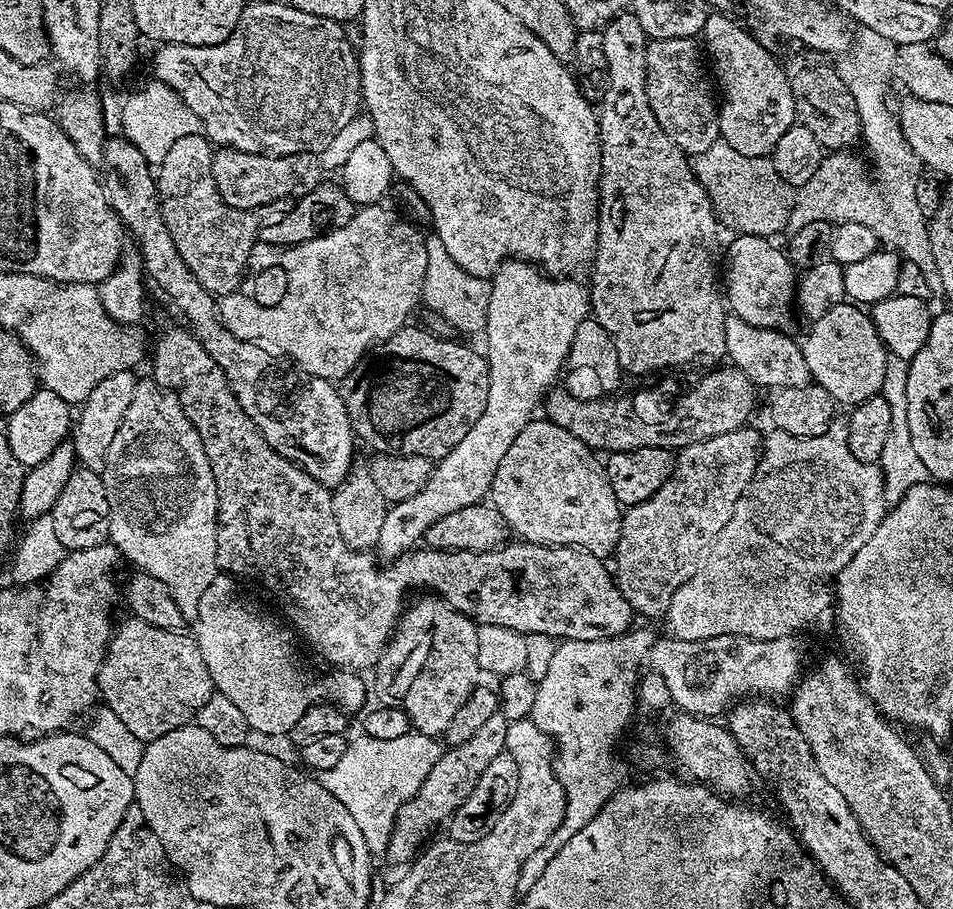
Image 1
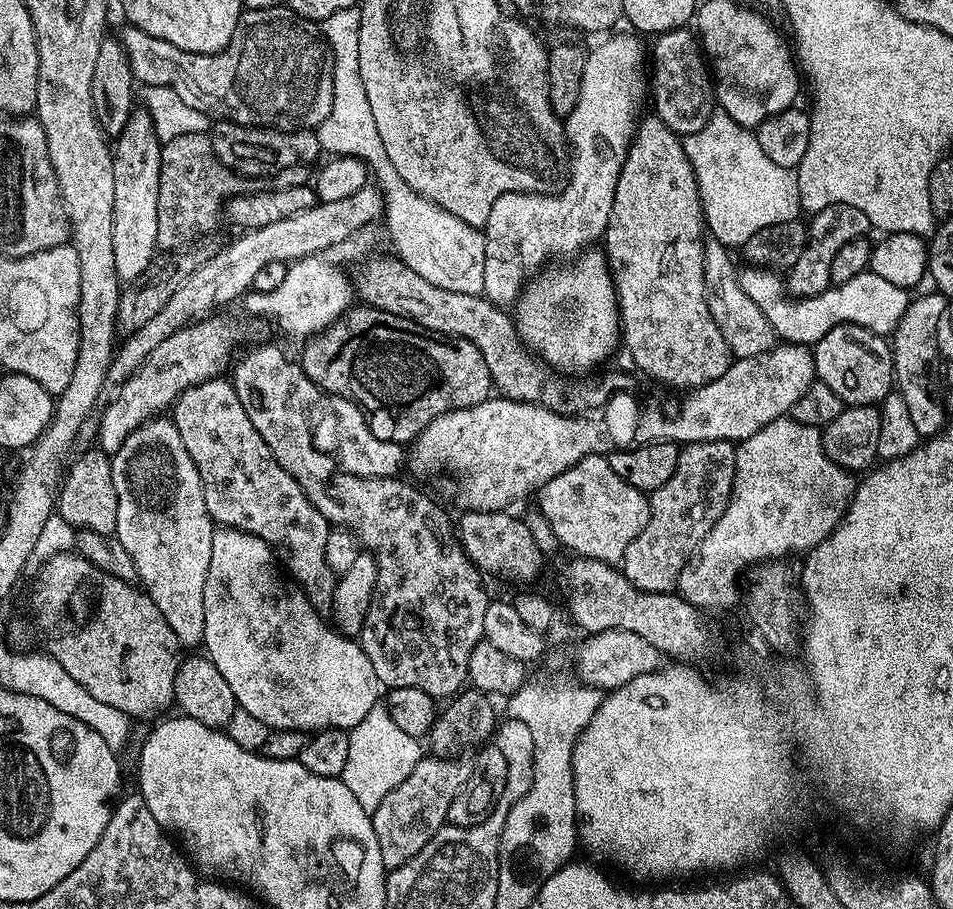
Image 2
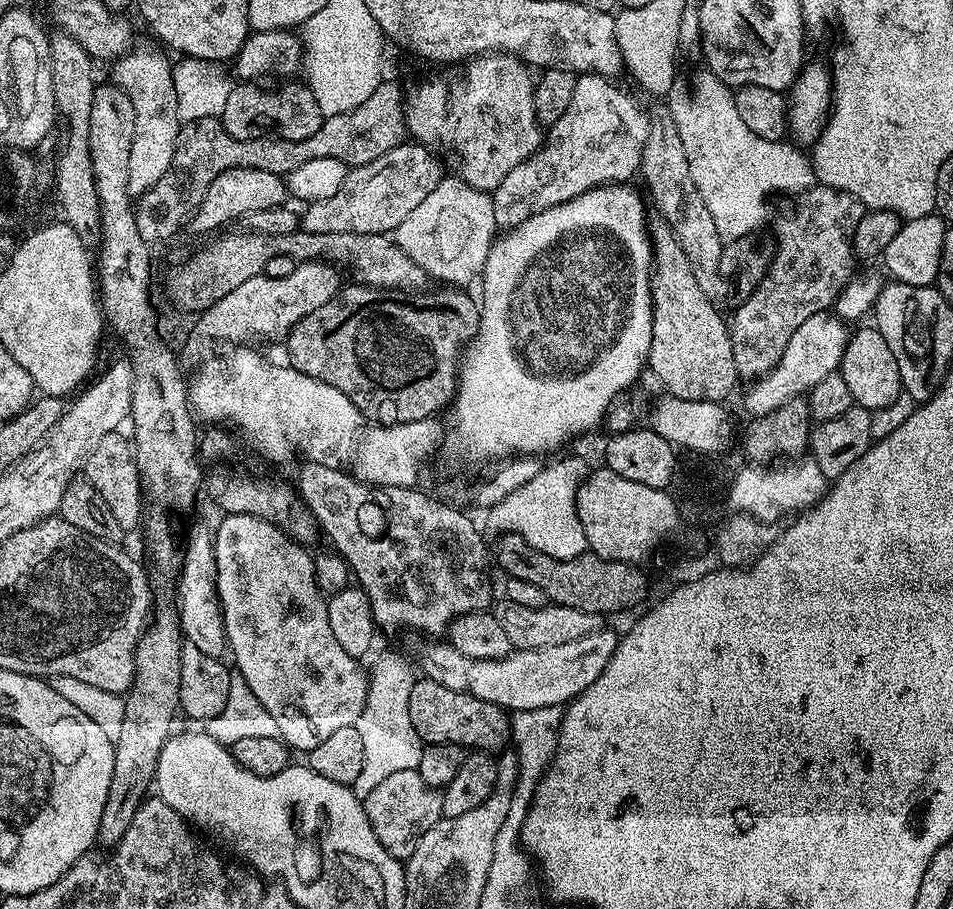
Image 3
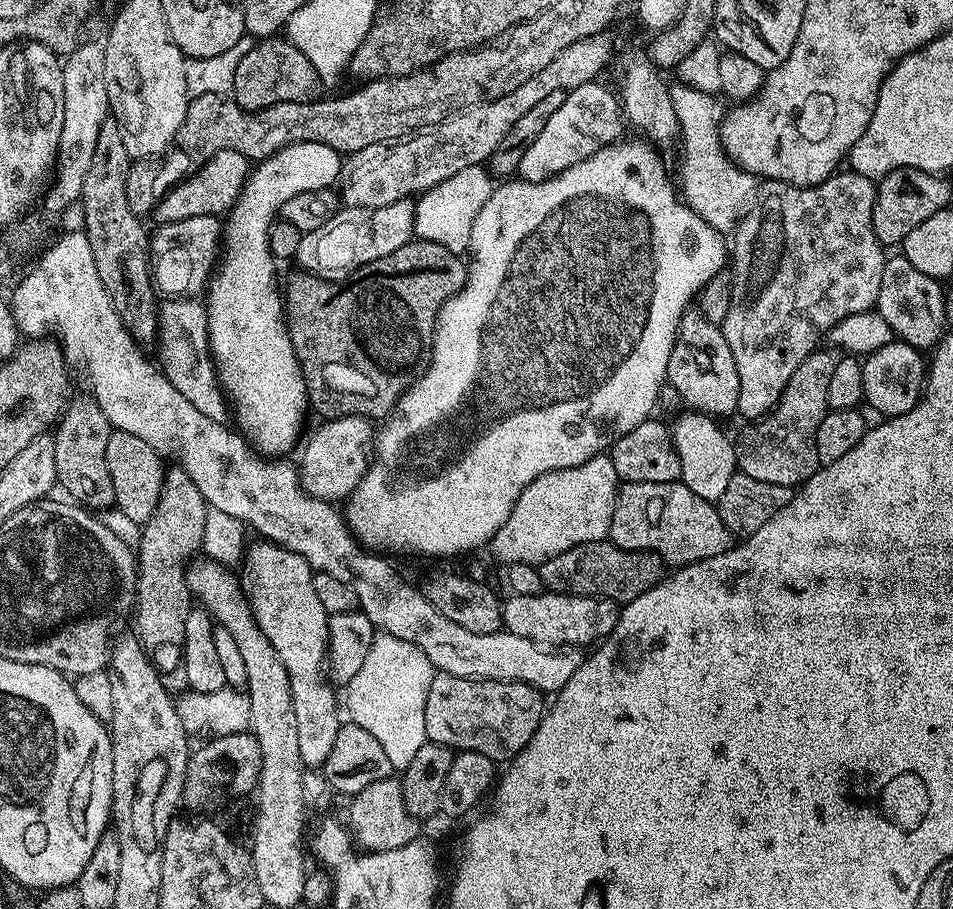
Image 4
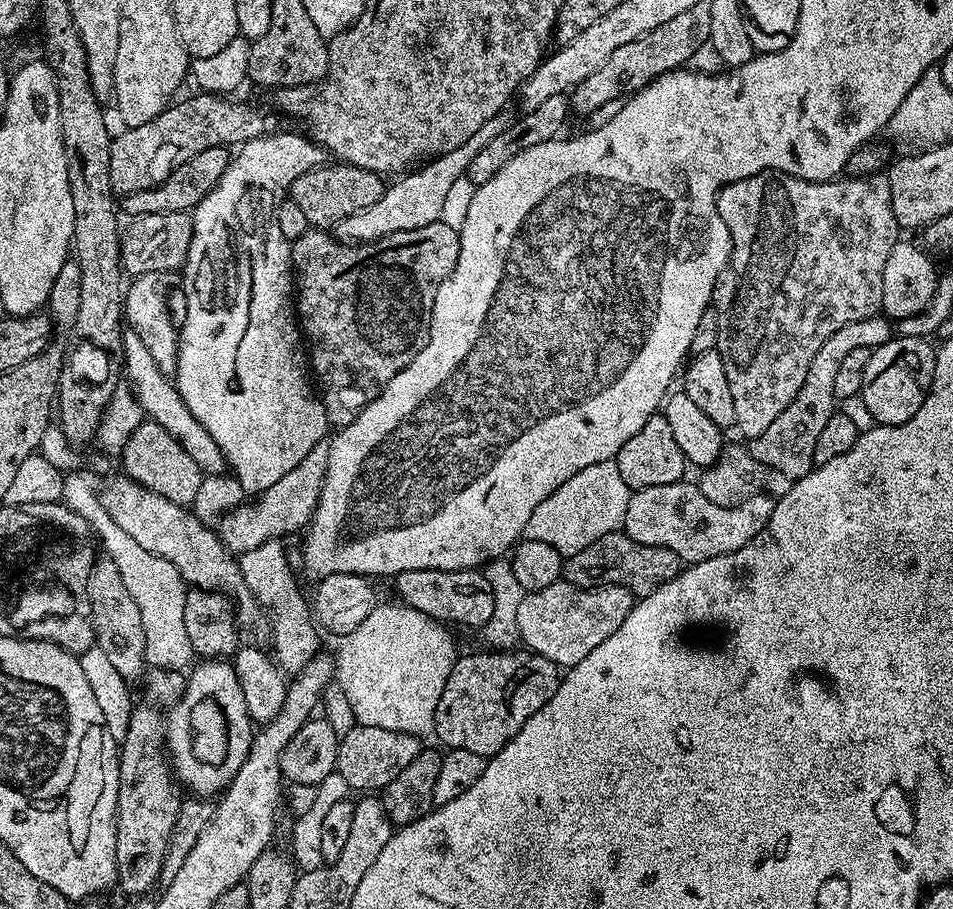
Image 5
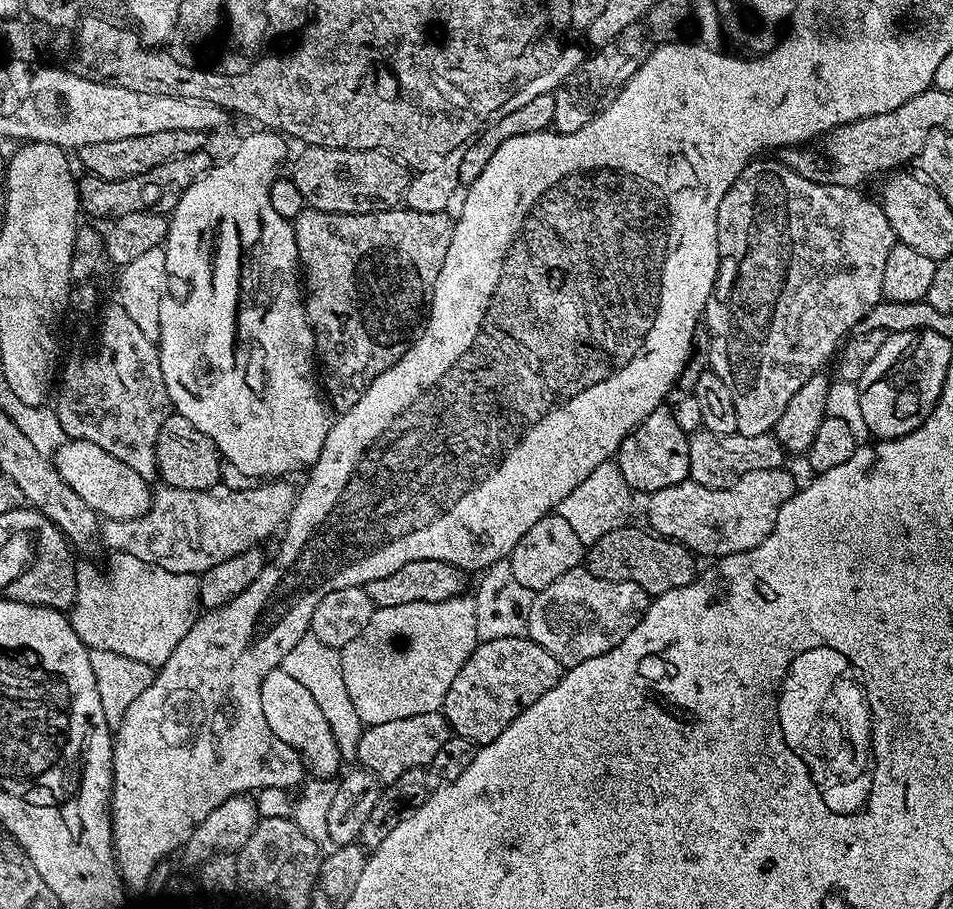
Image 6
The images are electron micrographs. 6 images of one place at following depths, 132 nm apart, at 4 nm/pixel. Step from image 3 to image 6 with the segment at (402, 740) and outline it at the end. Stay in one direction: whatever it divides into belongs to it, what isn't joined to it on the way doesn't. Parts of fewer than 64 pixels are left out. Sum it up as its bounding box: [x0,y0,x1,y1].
[339,594,478,724]

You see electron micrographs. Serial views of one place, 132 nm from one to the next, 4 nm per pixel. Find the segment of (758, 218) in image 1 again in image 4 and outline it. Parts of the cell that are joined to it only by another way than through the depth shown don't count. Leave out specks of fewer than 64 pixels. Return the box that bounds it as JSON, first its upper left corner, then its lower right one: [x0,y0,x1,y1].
[668,82,758,234]

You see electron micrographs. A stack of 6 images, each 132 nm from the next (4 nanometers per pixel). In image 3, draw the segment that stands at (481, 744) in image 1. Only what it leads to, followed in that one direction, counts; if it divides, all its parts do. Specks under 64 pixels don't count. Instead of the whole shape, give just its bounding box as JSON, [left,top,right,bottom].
[362,770,444,862]

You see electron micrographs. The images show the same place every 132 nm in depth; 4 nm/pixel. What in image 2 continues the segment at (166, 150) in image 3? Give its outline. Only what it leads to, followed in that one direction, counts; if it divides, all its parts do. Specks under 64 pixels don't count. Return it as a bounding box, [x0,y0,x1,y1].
[114,111,163,282]

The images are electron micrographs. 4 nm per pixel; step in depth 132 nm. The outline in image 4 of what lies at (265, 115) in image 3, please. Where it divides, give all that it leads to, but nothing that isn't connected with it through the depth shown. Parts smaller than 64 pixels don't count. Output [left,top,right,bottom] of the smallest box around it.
[230,34,322,112]

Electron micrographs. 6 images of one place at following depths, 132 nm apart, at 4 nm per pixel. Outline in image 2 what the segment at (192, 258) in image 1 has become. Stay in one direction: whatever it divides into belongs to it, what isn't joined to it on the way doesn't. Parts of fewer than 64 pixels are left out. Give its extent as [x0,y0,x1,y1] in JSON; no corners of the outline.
[158,132,241,250]

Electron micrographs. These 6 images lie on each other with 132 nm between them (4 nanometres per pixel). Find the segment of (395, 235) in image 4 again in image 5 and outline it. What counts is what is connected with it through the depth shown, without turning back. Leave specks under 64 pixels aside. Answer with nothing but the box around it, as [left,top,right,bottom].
[334,114,510,243]

